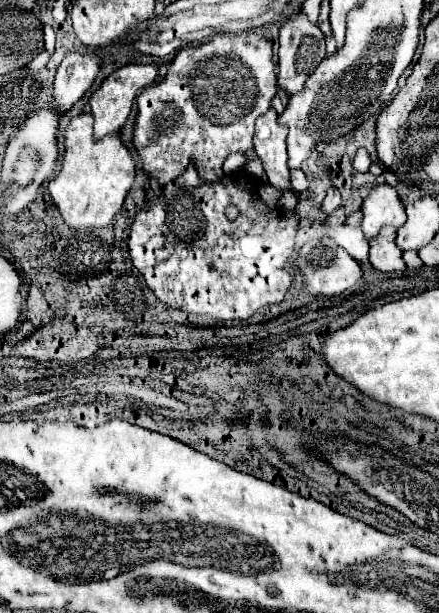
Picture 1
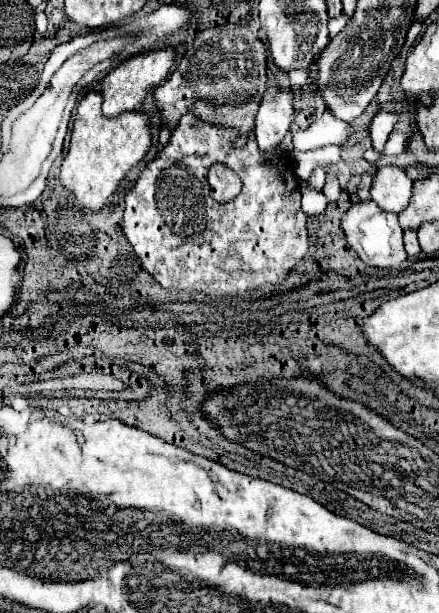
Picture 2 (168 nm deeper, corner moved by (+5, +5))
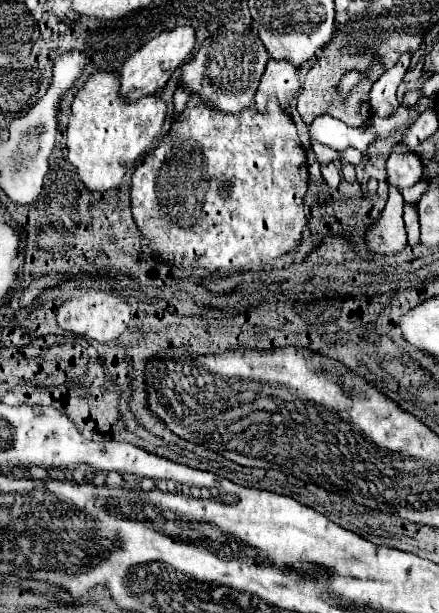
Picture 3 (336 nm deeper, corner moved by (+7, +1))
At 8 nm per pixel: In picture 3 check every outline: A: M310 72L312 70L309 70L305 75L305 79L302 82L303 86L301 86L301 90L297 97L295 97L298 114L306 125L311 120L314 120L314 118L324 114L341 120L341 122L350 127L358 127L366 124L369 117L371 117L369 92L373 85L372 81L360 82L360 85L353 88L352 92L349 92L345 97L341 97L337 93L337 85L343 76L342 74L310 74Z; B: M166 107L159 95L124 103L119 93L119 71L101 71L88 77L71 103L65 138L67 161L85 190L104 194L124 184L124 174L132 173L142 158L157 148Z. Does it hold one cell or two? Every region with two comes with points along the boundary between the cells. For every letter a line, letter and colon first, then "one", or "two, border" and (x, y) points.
A: one
B: one

